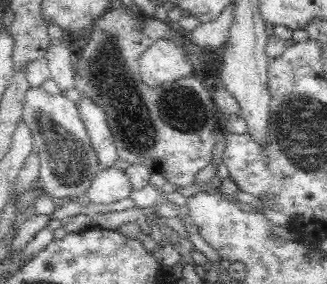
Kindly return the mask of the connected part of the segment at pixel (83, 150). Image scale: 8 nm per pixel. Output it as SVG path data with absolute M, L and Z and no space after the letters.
M29 85L24 95L22 105L22 121L28 127L34 141L34 153L40 161L39 177L45 185L50 199L54 197L62 200L75 199L78 195L85 195L93 177L99 172L99 162L92 150L86 127L79 115L77 106L64 95L51 95L42 86L32 88Z

